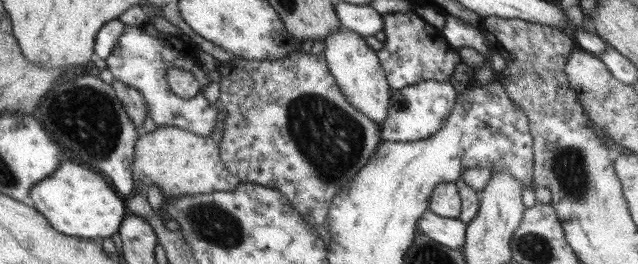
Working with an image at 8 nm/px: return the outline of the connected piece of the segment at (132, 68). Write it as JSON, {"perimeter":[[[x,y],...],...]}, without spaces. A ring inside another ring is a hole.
{"perimeter":[[[151,21],[139,26],[128,26],[124,33],[121,33],[116,47],[112,53],[105,59],[107,68],[114,75],[114,79],[137,89],[144,97],[148,107],[148,116],[153,119],[158,128],[164,126],[176,126],[178,129],[185,129],[190,133],[208,137],[215,130],[216,119],[221,116],[217,109],[217,104],[210,103],[201,91],[191,100],[184,100],[178,97],[167,82],[167,71],[172,68],[180,68],[189,71],[198,80],[203,89],[210,85],[211,80],[202,70],[203,67],[198,63],[194,51],[180,51],[168,41],[164,35],[170,37],[170,33],[160,31],[160,39],[156,36],[156,29]]]}

